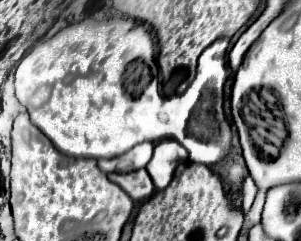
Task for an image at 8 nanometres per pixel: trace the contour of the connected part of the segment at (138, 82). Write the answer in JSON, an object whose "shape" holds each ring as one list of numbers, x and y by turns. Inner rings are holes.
{"shape":[[134,18,80,20,58,30,52,38,38,42,16,66,16,98,26,106,30,120,50,142,64,154,82,158,114,158,140,142,158,142,164,138,176,140,188,148,188,160,194,164,222,164,232,148,232,126,224,116,224,84,228,78,226,50,230,38,220,38,210,44,198,58,198,70,190,84,190,92,172,98,160,98,154,64,154,44,144,24]]}

